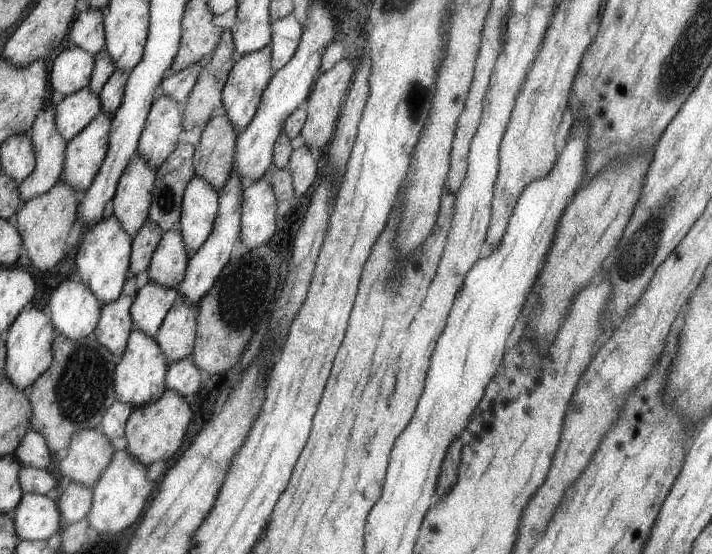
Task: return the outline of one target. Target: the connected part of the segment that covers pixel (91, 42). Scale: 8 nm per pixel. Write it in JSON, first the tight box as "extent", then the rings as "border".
{"extent":[69,9,105,55],"border":[[[83,9],[79,18],[72,22],[69,42],[80,46],[92,55],[98,54],[105,47],[105,30],[100,10]]]}

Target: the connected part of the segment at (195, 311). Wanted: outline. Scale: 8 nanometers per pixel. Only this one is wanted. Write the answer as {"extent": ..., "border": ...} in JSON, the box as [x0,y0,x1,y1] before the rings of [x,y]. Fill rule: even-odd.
{"extent":[155,297,199,362],"border":[[[179,297],[155,340],[170,362],[190,357],[198,337],[199,308]]]}

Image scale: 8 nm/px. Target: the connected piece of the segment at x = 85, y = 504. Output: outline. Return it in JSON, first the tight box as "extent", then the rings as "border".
{"extent":[58,481,92,526],"border":[[[64,481],[62,496],[58,500],[64,526],[87,518],[92,507],[92,489],[84,484]]]}

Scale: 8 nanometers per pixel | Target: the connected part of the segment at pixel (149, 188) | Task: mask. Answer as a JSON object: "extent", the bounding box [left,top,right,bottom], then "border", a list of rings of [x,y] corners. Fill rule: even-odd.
{"extent":[110,154,157,238],"border":[[[136,154],[120,178],[119,190],[116,190],[110,212],[120,220],[124,230],[132,238],[150,218],[157,173],[154,167],[148,166],[146,159]]]}

